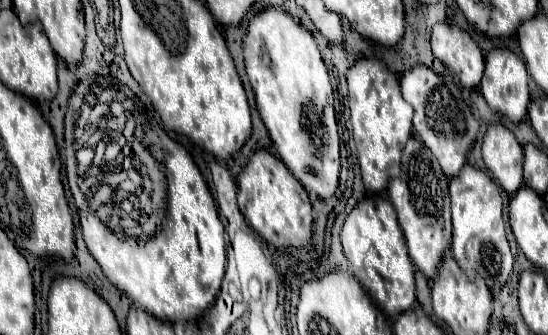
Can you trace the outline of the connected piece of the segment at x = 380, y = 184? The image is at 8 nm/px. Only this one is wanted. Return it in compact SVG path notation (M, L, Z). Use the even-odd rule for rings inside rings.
M358 58L346 76L350 122L362 180L366 190L384 192L388 188L388 180L400 174L400 156L412 136L412 110L410 104L402 98L398 78L382 62L368 62L366 58Z

